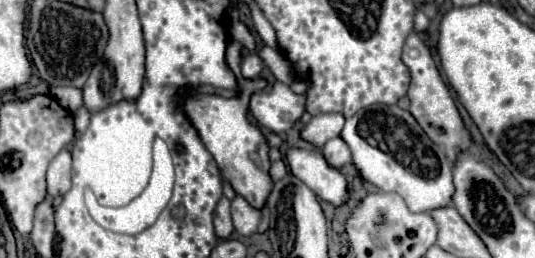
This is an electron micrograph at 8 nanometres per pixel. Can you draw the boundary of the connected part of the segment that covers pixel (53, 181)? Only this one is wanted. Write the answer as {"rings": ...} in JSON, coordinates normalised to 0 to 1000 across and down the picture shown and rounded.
{"rings":[[[118,574],[88,659],[88,752],[95,767],[118,760],[133,729],[133,589]]]}

